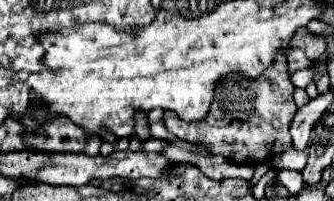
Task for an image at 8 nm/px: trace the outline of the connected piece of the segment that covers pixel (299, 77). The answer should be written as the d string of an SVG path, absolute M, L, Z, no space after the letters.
M312 68L303 69L303 70L296 71L291 76L291 81L295 87L305 89L308 86L308 84L312 81L312 77L313 77Z

